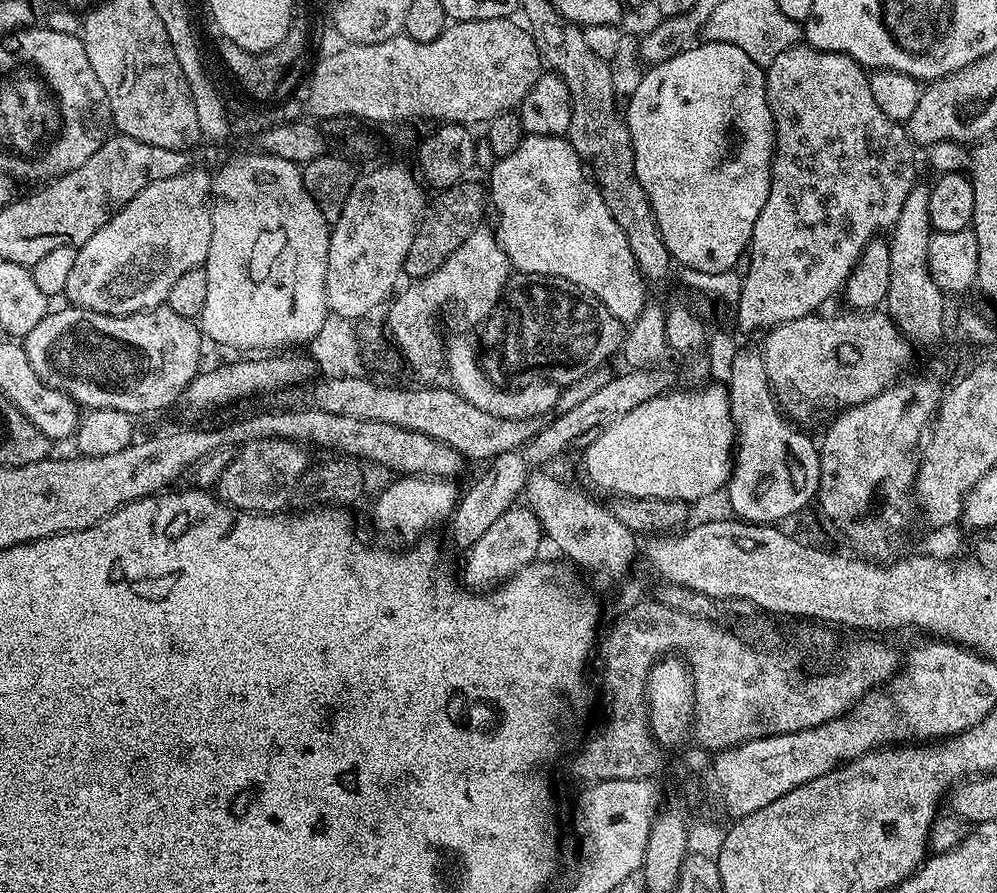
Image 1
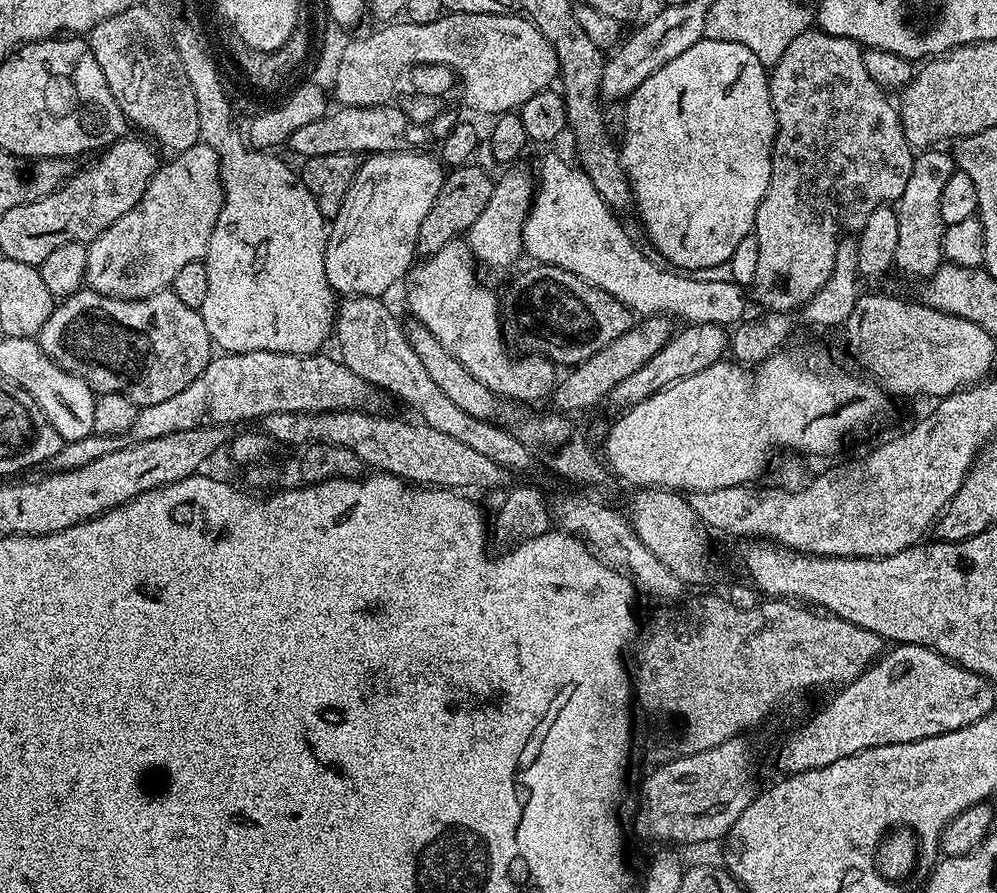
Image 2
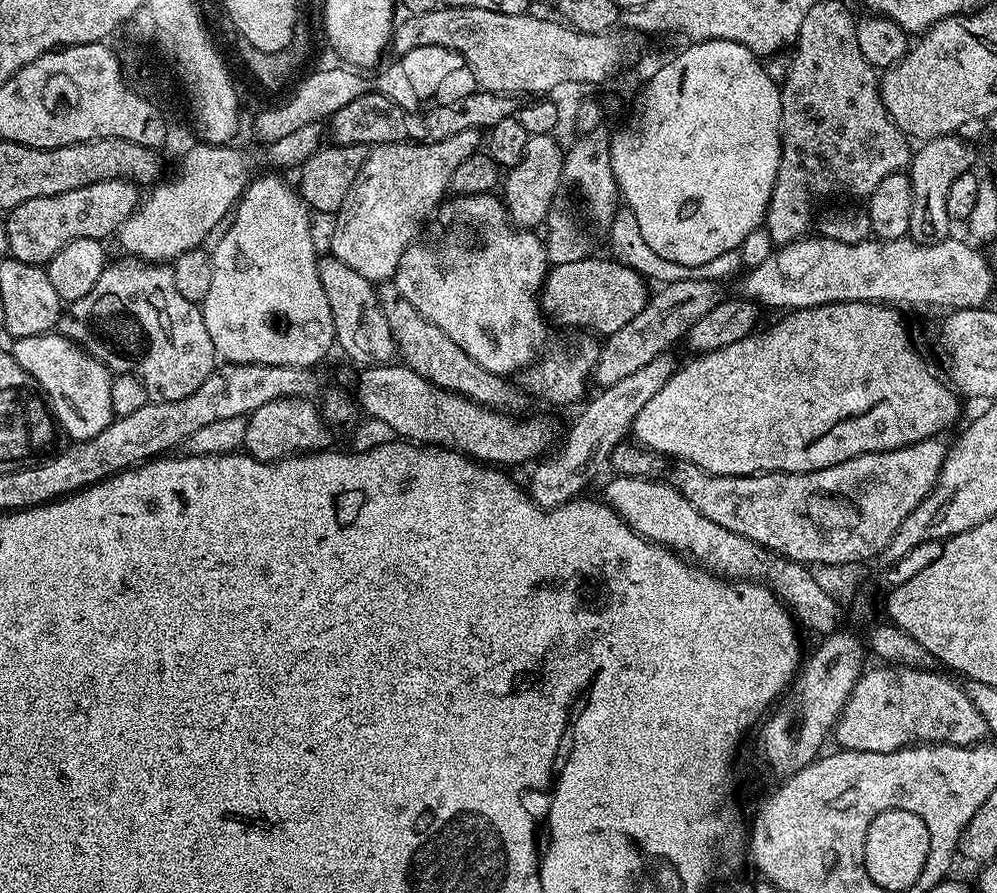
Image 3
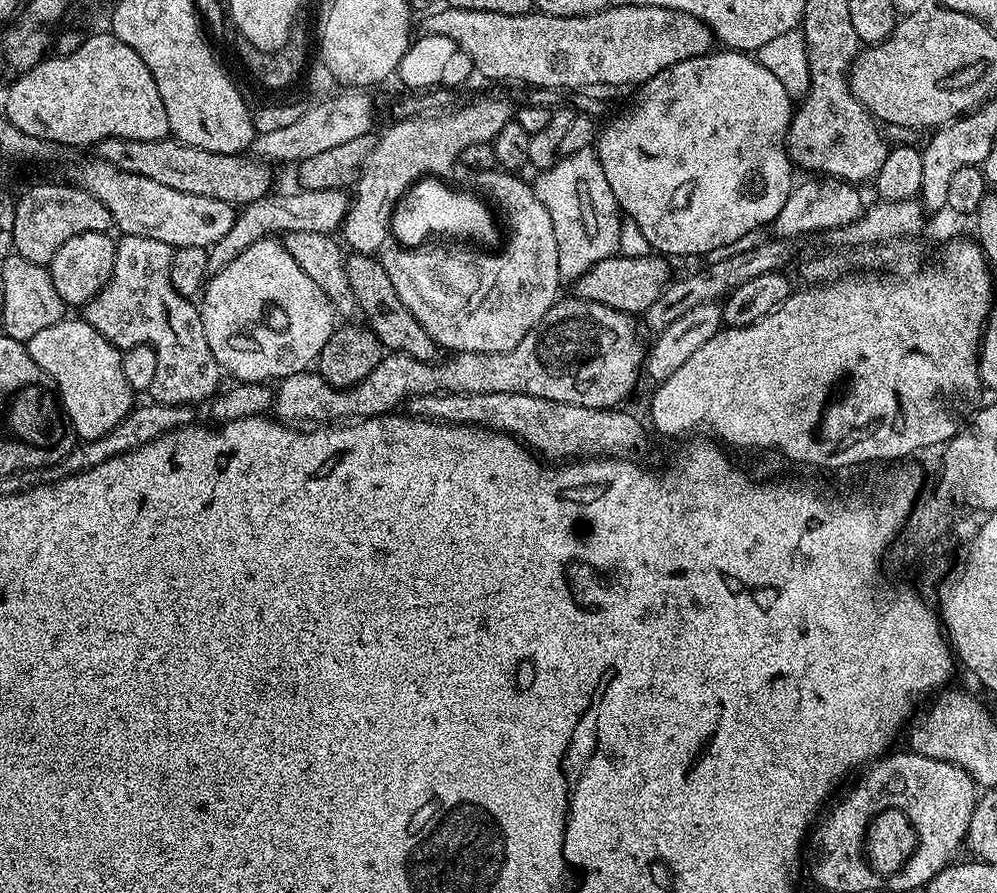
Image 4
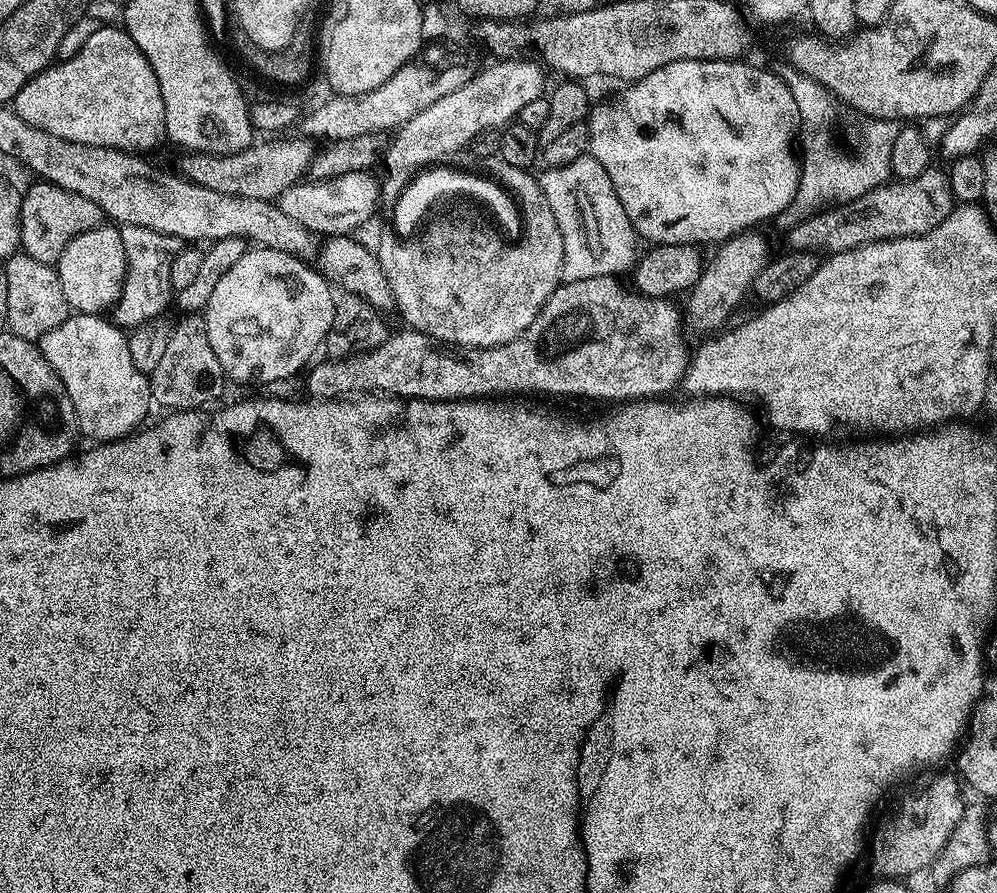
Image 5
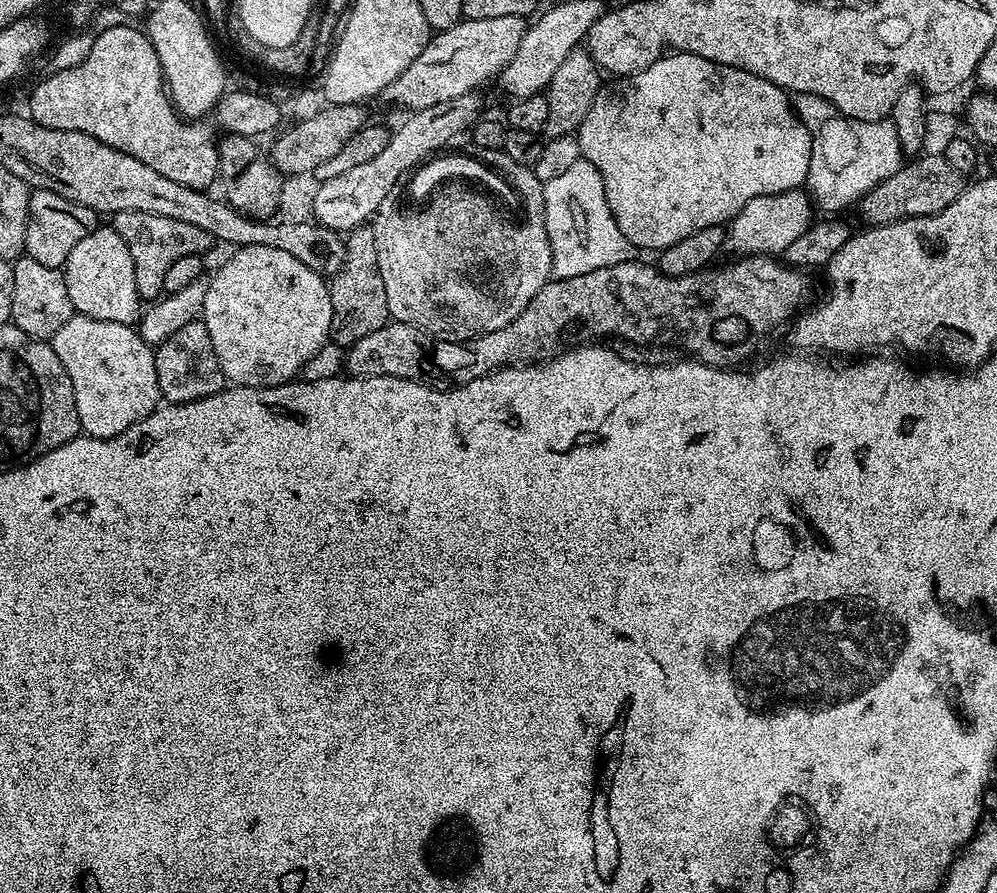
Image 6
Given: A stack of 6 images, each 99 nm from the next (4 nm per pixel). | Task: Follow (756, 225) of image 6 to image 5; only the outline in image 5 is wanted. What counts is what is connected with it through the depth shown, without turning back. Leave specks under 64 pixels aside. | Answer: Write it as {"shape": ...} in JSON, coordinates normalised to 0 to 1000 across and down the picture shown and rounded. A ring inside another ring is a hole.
{"shape":[[[749,258],[731,269],[725,270],[717,279],[718,282],[706,297],[706,303],[702,307],[702,315],[689,328],[690,349],[688,345],[688,363],[699,367],[702,372],[710,372],[713,367],[722,370],[727,366],[726,357],[733,352],[741,340],[742,335],[753,324],[760,307],[770,297],[772,283],[770,283],[770,269],[761,258]]]}

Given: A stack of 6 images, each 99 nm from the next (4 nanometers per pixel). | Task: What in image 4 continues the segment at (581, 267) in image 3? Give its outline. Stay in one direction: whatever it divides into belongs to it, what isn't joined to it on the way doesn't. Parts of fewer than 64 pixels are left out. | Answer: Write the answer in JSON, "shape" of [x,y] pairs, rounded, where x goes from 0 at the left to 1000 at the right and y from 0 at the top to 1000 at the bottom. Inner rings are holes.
{"shape":[[[619,284],[600,293],[600,298],[596,298],[579,311],[576,315],[576,327],[583,336],[604,338],[621,349],[646,352],[652,343],[656,343],[656,338],[660,338],[668,319],[675,312],[676,306],[670,296],[673,295],[661,284],[646,288],[628,288]]]}

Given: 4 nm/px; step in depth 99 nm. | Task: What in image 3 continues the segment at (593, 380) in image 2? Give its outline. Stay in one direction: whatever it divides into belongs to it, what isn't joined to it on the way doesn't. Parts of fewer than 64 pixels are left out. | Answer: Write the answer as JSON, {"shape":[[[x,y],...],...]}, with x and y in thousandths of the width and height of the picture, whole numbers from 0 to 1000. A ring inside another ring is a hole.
{"shape":[[[716,314],[682,315],[659,321],[653,328],[648,343],[624,370],[615,372],[602,385],[602,400],[598,406],[596,426],[602,429],[603,436],[616,432],[616,428],[624,428],[636,414],[644,414],[648,405],[656,405],[656,401],[667,398],[678,384],[689,377],[692,365],[704,356],[724,335],[723,319]]]}

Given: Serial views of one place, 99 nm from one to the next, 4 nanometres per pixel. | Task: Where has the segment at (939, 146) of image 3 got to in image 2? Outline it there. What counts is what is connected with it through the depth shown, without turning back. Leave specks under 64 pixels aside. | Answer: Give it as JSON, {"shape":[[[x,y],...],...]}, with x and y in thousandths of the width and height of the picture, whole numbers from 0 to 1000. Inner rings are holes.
{"shape":[[[927,168],[915,180],[913,204],[905,213],[901,225],[901,280],[899,281],[900,301],[904,300],[911,309],[930,311],[939,306],[947,291],[947,258],[945,240],[941,235],[941,222],[945,222],[945,212],[957,191],[954,174],[943,168]]]}

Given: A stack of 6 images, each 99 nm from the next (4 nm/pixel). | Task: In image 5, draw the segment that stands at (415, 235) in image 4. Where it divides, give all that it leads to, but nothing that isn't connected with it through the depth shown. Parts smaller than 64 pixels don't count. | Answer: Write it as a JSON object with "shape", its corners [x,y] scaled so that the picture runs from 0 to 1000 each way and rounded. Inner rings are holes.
{"shape":[[[433,186],[418,194],[400,216],[394,225],[393,235],[394,259],[401,265],[414,263],[427,237],[436,226],[447,222],[473,221],[488,224],[488,230],[501,239],[502,247],[509,250],[509,259],[516,262],[519,250],[525,245],[522,240],[522,232],[517,221],[509,212],[503,209],[501,205],[488,196],[473,193],[465,193],[457,188],[445,188],[446,186]]]}

